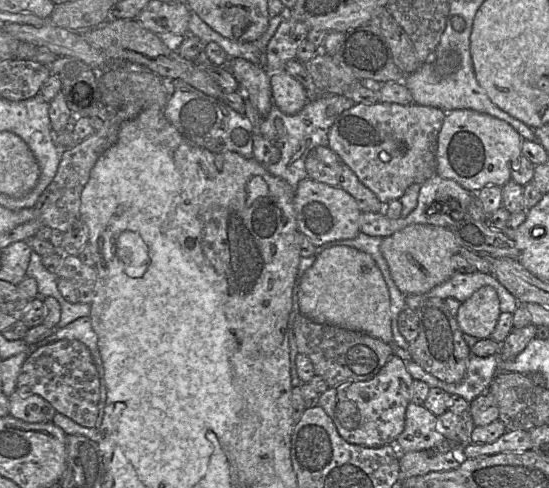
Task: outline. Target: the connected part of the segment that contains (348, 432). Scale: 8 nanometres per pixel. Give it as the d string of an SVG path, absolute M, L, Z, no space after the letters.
M392 355L372 379L343 384L321 393L318 406L331 418L339 435L346 442L367 448L379 448L394 444L396 438L404 431L413 381L407 363Z

